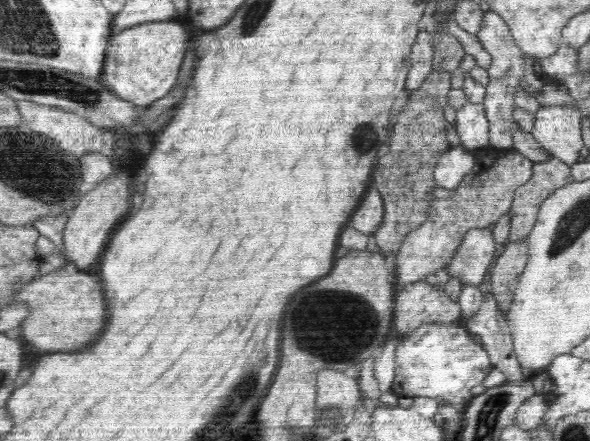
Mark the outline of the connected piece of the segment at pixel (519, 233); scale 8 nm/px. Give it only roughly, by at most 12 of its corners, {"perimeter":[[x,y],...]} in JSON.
{"perimeter":[[534,162],[510,210],[509,242],[527,239],[544,200],[572,184],[571,165]]}

